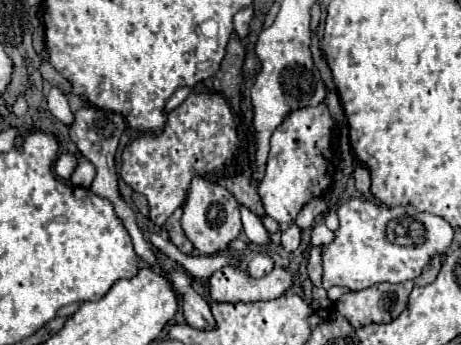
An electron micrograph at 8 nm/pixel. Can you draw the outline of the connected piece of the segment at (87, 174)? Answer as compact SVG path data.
M77 153L77 159L79 159L79 167L75 169L75 173L73 173L73 177L71 177L71 183L73 183L73 185L79 185L79 187L89 187L89 185L91 185L91 179L95 177L95 169L93 169L93 165L91 165L85 157L81 157L79 153Z

